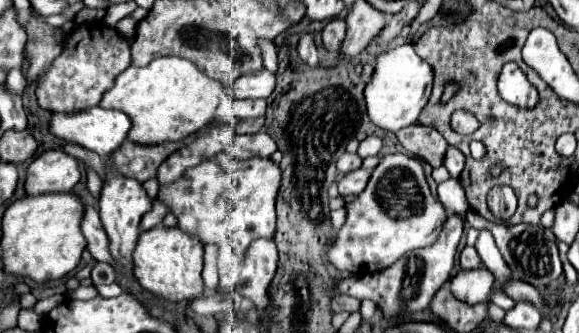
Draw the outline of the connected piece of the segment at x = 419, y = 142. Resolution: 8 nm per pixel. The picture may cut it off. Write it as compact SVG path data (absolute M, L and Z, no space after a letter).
M413 123L397 131L397 139L409 153L425 159L431 167L443 165L443 153L447 149L447 141L437 129Z

